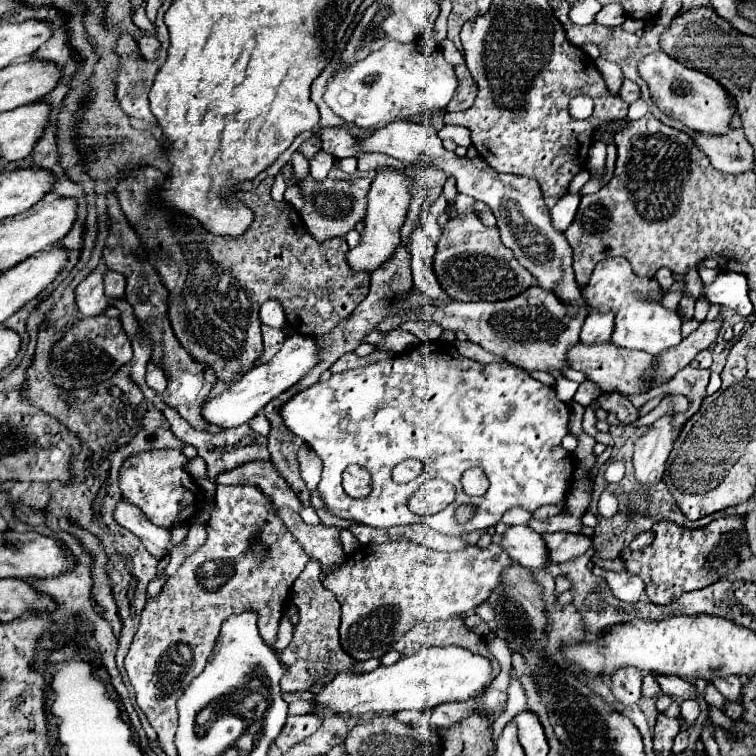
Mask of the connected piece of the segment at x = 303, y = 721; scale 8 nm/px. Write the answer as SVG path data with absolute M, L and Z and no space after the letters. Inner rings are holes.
M316 714L290 716L284 722L284 728L282 728L280 736L276 738L276 746L282 748L282 752L290 750L292 746L296 746L298 742L302 742L304 738L312 736L318 730L320 724L322 724L322 718L316 718Z

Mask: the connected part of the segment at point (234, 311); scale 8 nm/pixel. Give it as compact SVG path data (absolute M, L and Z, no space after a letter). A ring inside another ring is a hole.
M140 166L136 170L126 172L116 186L118 202L140 234L140 240L146 248L152 248L150 262L158 272L162 284L168 288L168 318L172 330L180 344L194 356L194 360L204 362L214 368L216 378L230 382L238 372L248 372L262 354L262 340L260 340L260 320L258 308L262 302L274 298L280 304L286 315L289 327L299 334L316 338L344 320L368 294L370 280L364 274L350 274L348 264L344 264L344 254L348 252L348 244L344 238L330 238L326 242L314 240L300 222L300 214L288 202L274 202L270 198L270 188L274 178L262 180L254 190L240 192L240 200L244 200L252 212L254 222L250 230L244 232L240 238L216 238L202 230L198 222L192 218L180 216L166 208L150 208L152 190L166 180L166 174L152 168Z

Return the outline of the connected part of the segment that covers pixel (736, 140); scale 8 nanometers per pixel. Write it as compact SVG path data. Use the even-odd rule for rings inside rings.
M728 130L718 136L694 132L690 140L710 158L712 166L724 174L742 174L744 170L754 168L752 146L744 138L742 130Z

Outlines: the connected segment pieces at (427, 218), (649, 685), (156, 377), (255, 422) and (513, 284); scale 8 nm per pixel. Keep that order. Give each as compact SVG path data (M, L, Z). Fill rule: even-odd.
M426 202L422 208L419 220L424 231L436 243L441 235L441 229L438 225L437 218L430 212L432 202Z
M644 674L644 682L642 682L642 696L646 698L656 698L660 694L660 686L658 682L650 676L650 674Z
M148 364L146 384L148 384L156 394L162 394L167 386L167 380L163 370L155 364Z
M259 412L250 422L249 426L256 433L267 436L270 431L270 423L263 412Z
M466 212L466 214L458 214L456 218L450 218L448 224L460 222L462 226L446 226L448 230L454 228L464 228L462 236L466 240L464 244L464 256L460 250L460 232L454 236L454 232L450 232L448 236L442 236L438 242L438 254L434 258L434 274L442 286L442 290L458 302L472 302L472 300L486 300L486 302L498 302L498 300L506 300L506 298L514 298L518 294L522 294L524 290L528 290L530 286L534 286L534 276L518 264L518 260L514 260L512 250L508 250L502 242L500 242L500 234L496 228L488 228L484 226L478 216L474 212ZM474 254L482 254L482 256L492 256L492 258L472 258Z

